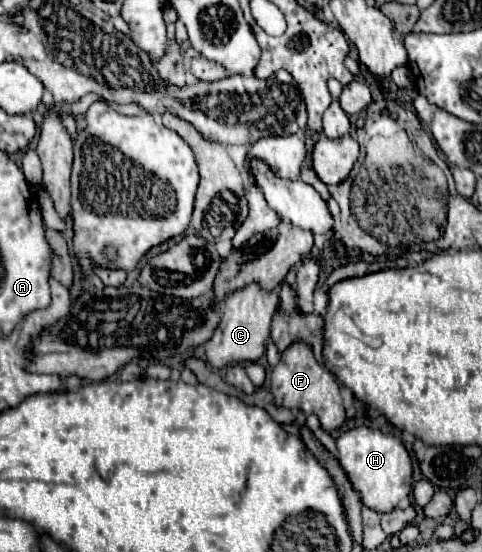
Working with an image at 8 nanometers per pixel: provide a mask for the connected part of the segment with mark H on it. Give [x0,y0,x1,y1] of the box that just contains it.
[337,426,413,512]

